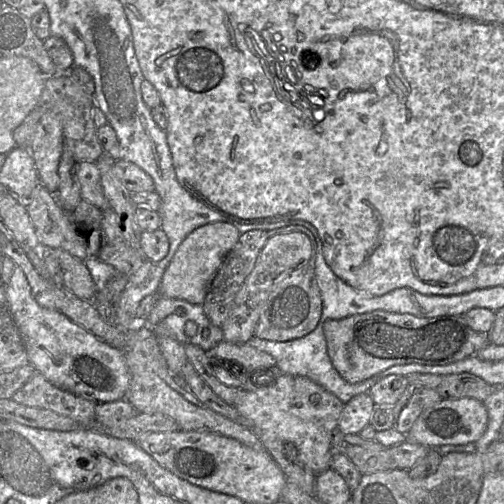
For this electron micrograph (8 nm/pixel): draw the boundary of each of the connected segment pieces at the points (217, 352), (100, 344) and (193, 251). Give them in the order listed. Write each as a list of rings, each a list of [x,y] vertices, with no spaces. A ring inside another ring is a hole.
[[[221,341],[206,356],[220,358],[229,361],[234,368],[242,368],[246,372],[254,372],[261,369],[270,369],[276,366],[276,360],[268,353],[244,344]]]
[[[16,265],[7,285],[6,298],[22,336],[29,363],[56,387],[98,403],[124,399],[130,373],[121,349],[113,347],[57,309],[40,306],[32,296],[24,271]]]
[[[226,222],[209,223],[191,232],[180,244],[166,268],[158,291],[140,301],[135,317],[148,317],[160,296],[203,305],[224,258],[236,245],[240,235],[236,227]]]

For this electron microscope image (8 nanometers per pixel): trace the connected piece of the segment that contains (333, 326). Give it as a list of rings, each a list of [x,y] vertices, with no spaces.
[[[375,310],[342,319],[329,319],[323,325],[329,358],[344,380],[359,383],[394,366],[418,363],[421,365],[447,365],[477,353],[490,344],[488,333],[473,330],[463,315],[418,317],[409,313]]]

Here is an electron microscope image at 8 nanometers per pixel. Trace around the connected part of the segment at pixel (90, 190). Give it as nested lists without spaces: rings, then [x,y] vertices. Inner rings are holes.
[[[80,162],[78,169],[81,196],[101,211],[110,208],[101,184],[101,168],[97,162]]]

